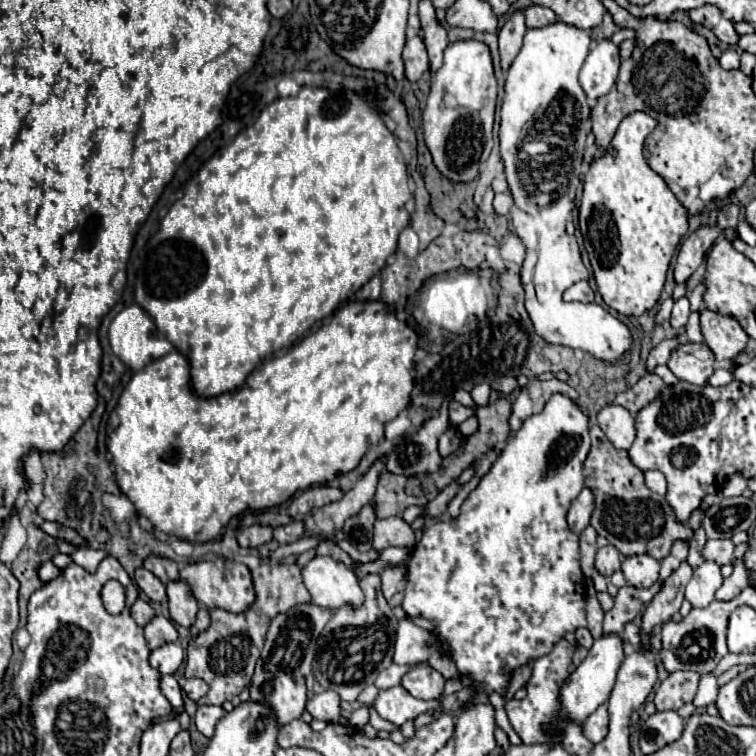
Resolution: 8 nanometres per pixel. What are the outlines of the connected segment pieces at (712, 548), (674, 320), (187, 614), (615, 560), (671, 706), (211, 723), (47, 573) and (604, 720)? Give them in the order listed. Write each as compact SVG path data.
M707 540L703 548L703 558L705 560L715 560L719 566L733 562L733 548L729 540Z
M679 298L675 304L673 304L673 310L671 310L671 326L673 328L683 328L687 324L687 318L689 318L689 300L687 298Z
M175 582L167 584L167 596L169 596L169 616L175 624L191 628L195 624L195 614L199 610L195 596L187 588L187 584Z
M603 546L597 550L597 556L595 556L595 568L601 576L609 578L613 572L617 572L621 568L621 556L619 556L619 550L615 546Z
M671 672L655 692L657 710L679 710L683 704L693 702L699 684L697 672Z
M199 706L197 708L197 714L195 714L195 724L197 724L197 730L211 738L213 732L215 732L215 726L217 722L225 716L225 710L221 706Z
M45 562L45 564L41 566L39 574L41 574L41 580L43 580L43 582L51 582L53 578L57 578L57 576L61 574L61 570L59 570L53 562Z
M599 706L587 720L587 724L583 724L583 734L593 742L601 742L607 736L609 730L609 714L607 714L607 706Z

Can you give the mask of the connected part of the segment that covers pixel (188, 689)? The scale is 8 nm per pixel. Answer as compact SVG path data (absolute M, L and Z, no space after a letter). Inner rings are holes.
M189 678L187 682L185 682L185 688L183 688L183 692L191 698L191 700L199 700L199 698L203 698L207 692L209 692L209 686L201 680L201 678Z

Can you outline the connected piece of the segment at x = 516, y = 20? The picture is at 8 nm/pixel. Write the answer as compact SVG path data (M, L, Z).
M515 12L505 22L505 26L499 30L499 56L501 56L503 72L509 70L515 56L519 54L525 32L527 32L527 26L525 26L525 18L521 12Z

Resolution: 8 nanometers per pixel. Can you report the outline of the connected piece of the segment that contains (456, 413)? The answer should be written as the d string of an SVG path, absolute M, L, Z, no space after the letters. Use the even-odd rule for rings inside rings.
M451 402L451 404L449 404L449 422L451 422L453 426L459 426L463 420L467 420L467 418L473 416L473 414L475 414L473 408L467 408L467 406L459 404L459 402Z

